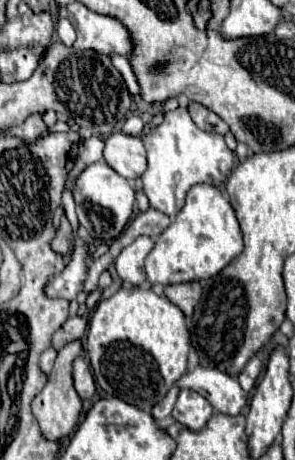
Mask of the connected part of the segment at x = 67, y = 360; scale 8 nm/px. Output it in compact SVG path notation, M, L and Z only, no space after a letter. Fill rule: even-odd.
M75 339L75 341L69 341L59 353L57 353L57 359L55 359L55 367L53 367L53 373L49 375L49 381L47 385L43 387L43 391L33 399L33 415L35 419L39 421L41 425L41 431L47 439L61 439L61 437L67 437L71 435L71 431L75 429L77 421L79 421L79 415L81 415L81 399L73 387L73 377L71 377L71 371L73 371L73 359L79 357L83 353L83 343L81 339Z

